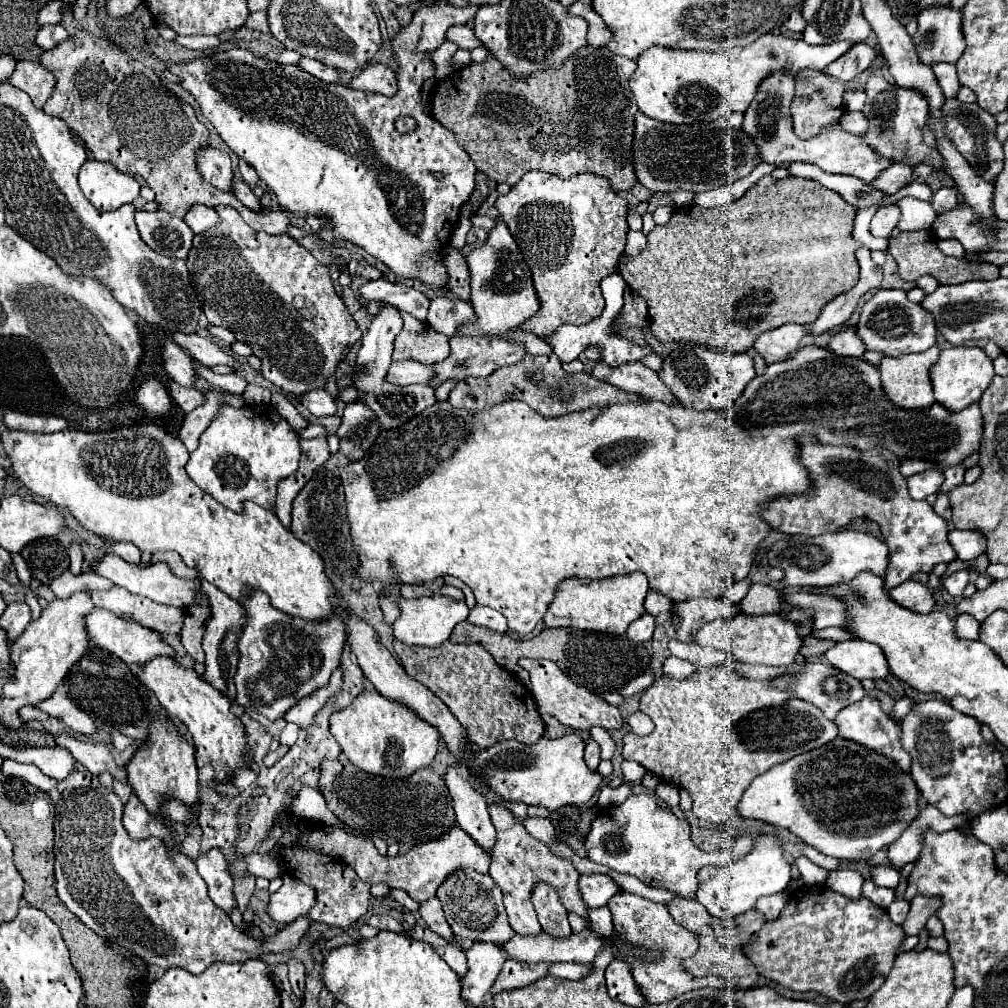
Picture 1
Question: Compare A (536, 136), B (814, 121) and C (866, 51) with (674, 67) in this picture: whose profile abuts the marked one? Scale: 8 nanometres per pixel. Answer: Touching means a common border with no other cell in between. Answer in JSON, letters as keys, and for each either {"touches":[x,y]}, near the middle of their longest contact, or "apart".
{"A":{"touches":[630,87]},"B":{"touches":[810,68]},"C":{"touches":[838,57]}}

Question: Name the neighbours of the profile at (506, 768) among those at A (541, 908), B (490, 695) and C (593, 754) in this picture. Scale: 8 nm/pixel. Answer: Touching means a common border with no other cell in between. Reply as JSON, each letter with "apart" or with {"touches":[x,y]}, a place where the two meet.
{"A":"apart","B":{"touches":[512,739]},"C":{"touches":[584,759]}}

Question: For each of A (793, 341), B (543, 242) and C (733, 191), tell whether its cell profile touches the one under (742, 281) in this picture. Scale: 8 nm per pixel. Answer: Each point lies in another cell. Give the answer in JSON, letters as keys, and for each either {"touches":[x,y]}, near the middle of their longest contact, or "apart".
{"A":{"touches":[774,329]},"B":{"touches":[618,260]},"C":{"touches":[733,201]}}

